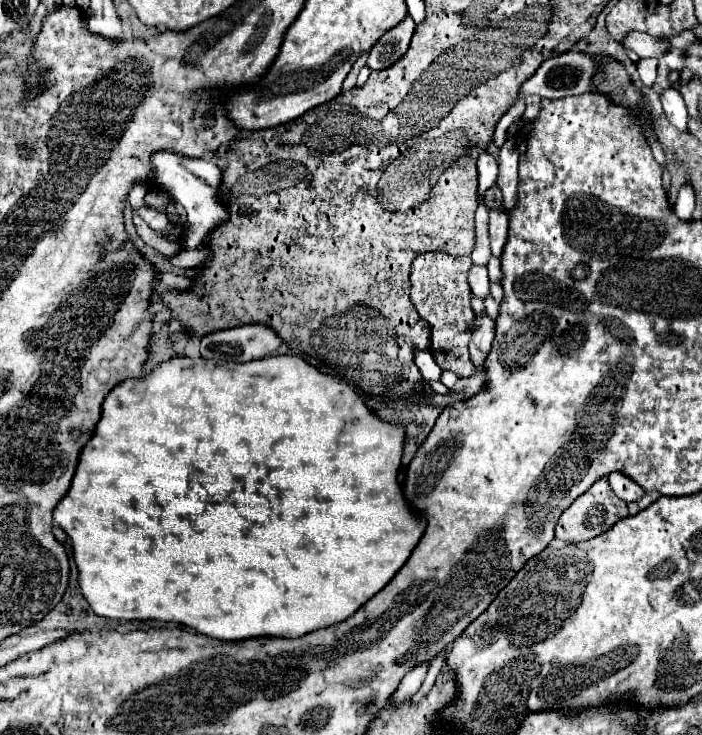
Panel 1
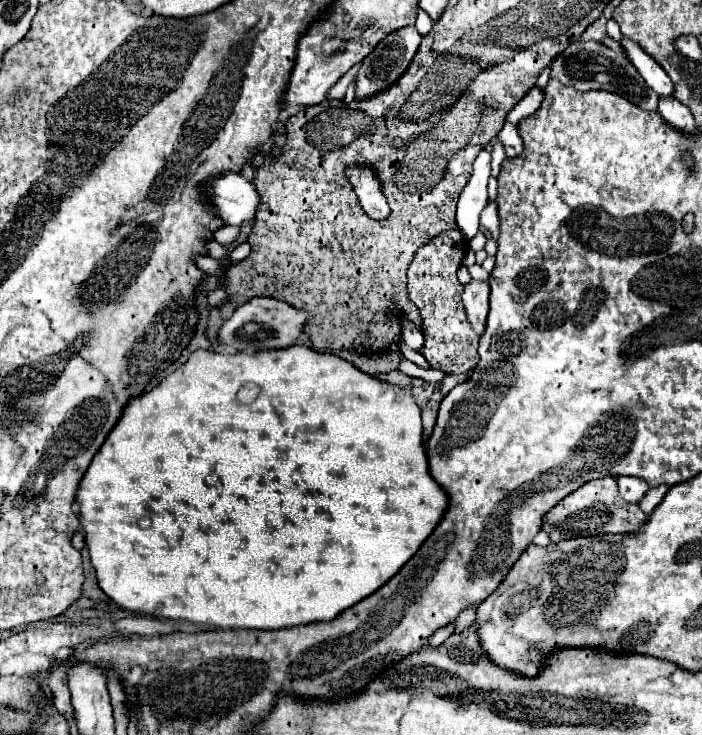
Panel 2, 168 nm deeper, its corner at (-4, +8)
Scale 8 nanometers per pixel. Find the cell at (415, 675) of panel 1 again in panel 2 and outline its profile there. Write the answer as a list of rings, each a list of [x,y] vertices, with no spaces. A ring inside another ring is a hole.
[[[450,623],[448,627],[442,627],[442,629],[438,629],[434,635],[432,635],[432,639],[428,639],[428,647],[432,647],[432,649],[436,649],[436,647],[440,647],[450,635],[454,633],[454,623]]]

